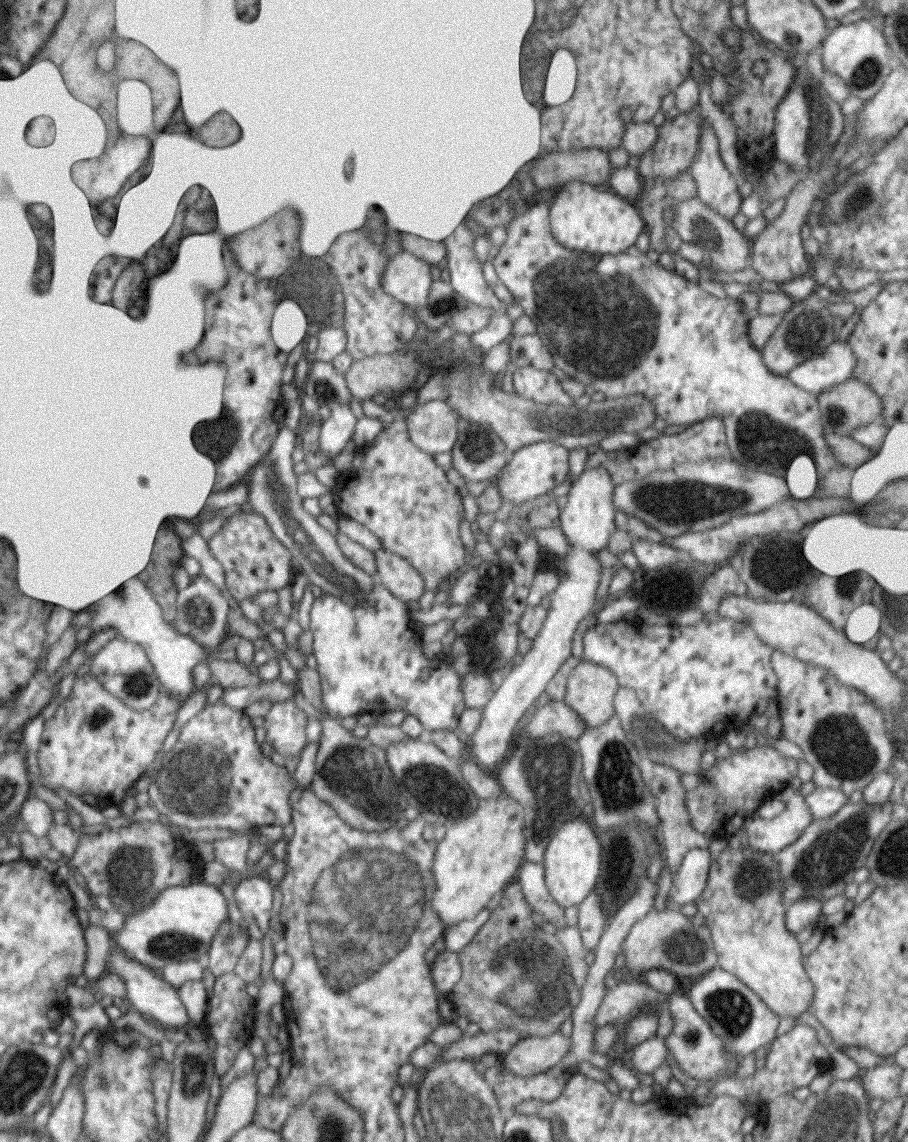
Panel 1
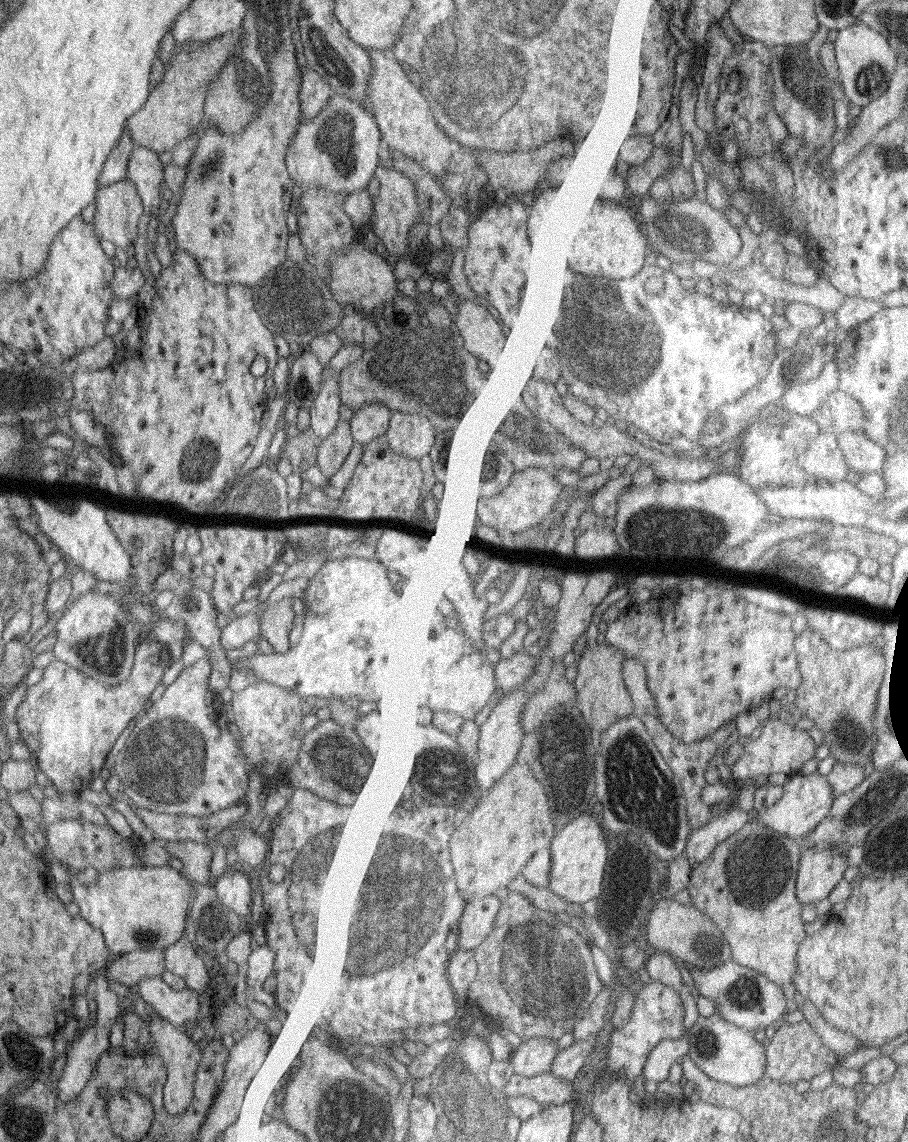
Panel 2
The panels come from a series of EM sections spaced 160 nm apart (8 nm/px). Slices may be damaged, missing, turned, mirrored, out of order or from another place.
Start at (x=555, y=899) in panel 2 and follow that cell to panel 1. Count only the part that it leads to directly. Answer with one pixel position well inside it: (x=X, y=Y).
(x=570, y=938)

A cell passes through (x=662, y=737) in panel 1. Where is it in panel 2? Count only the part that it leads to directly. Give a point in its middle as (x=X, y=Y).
(x=634, y=676)

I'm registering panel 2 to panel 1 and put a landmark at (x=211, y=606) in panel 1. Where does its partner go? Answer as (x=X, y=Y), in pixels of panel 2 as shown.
(x=199, y=580)

